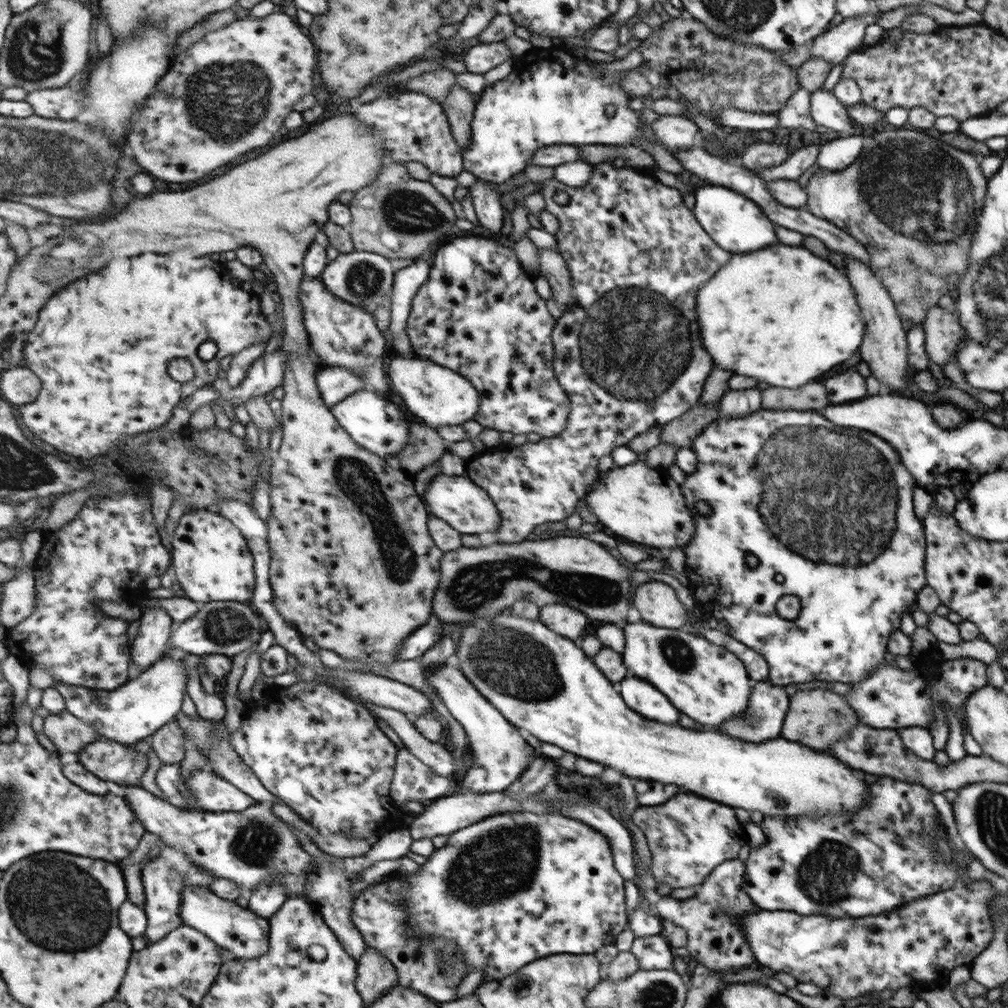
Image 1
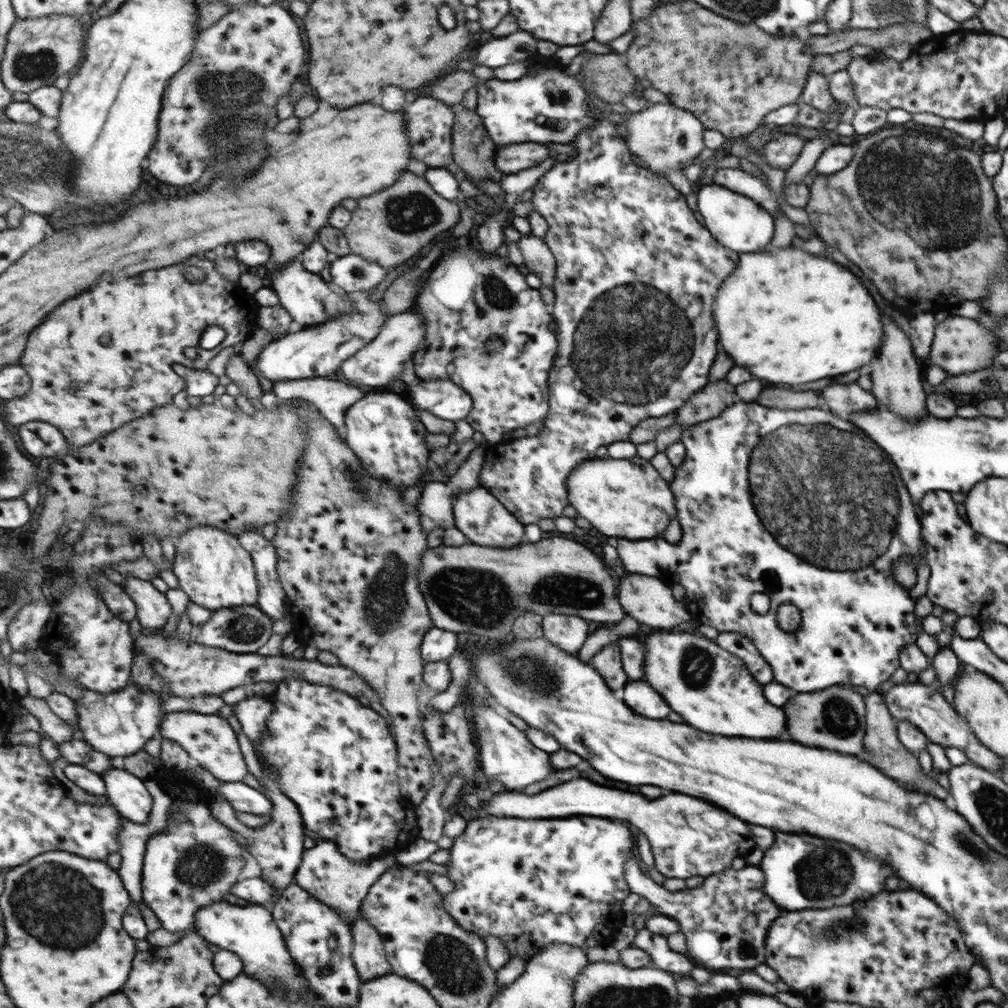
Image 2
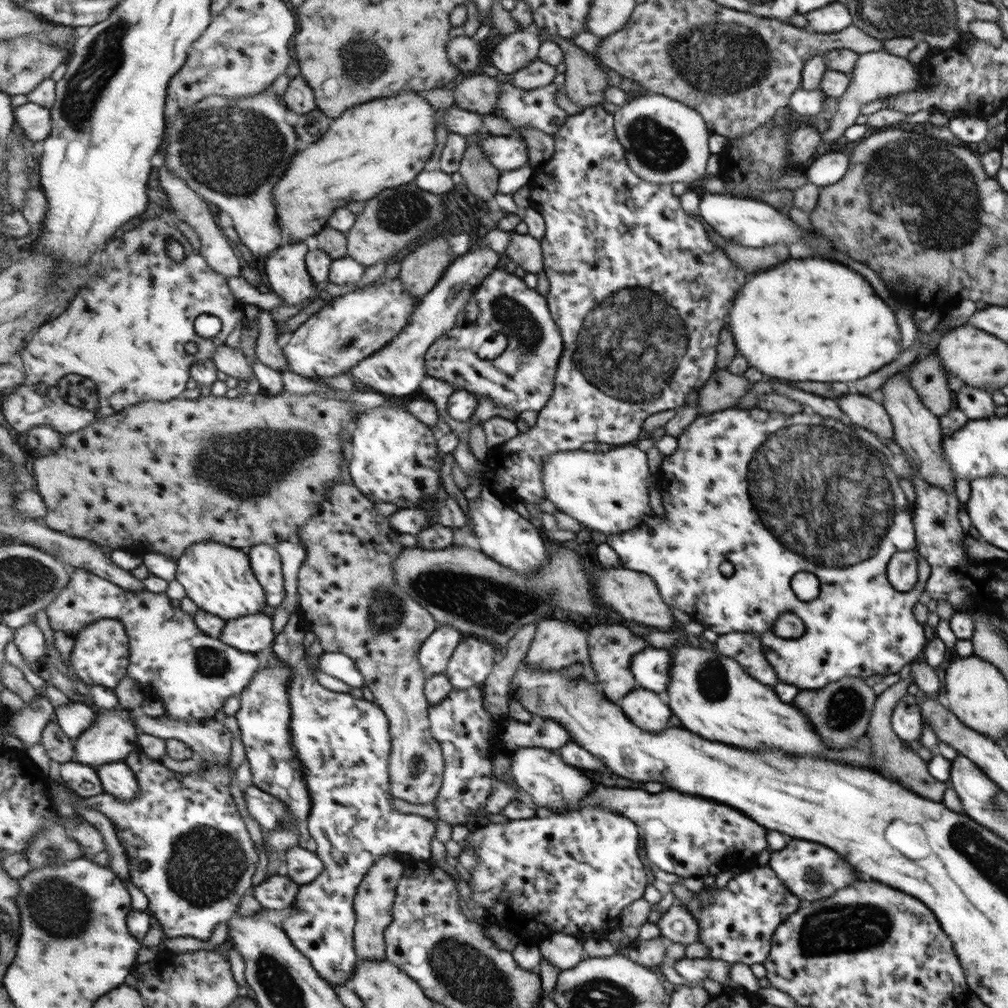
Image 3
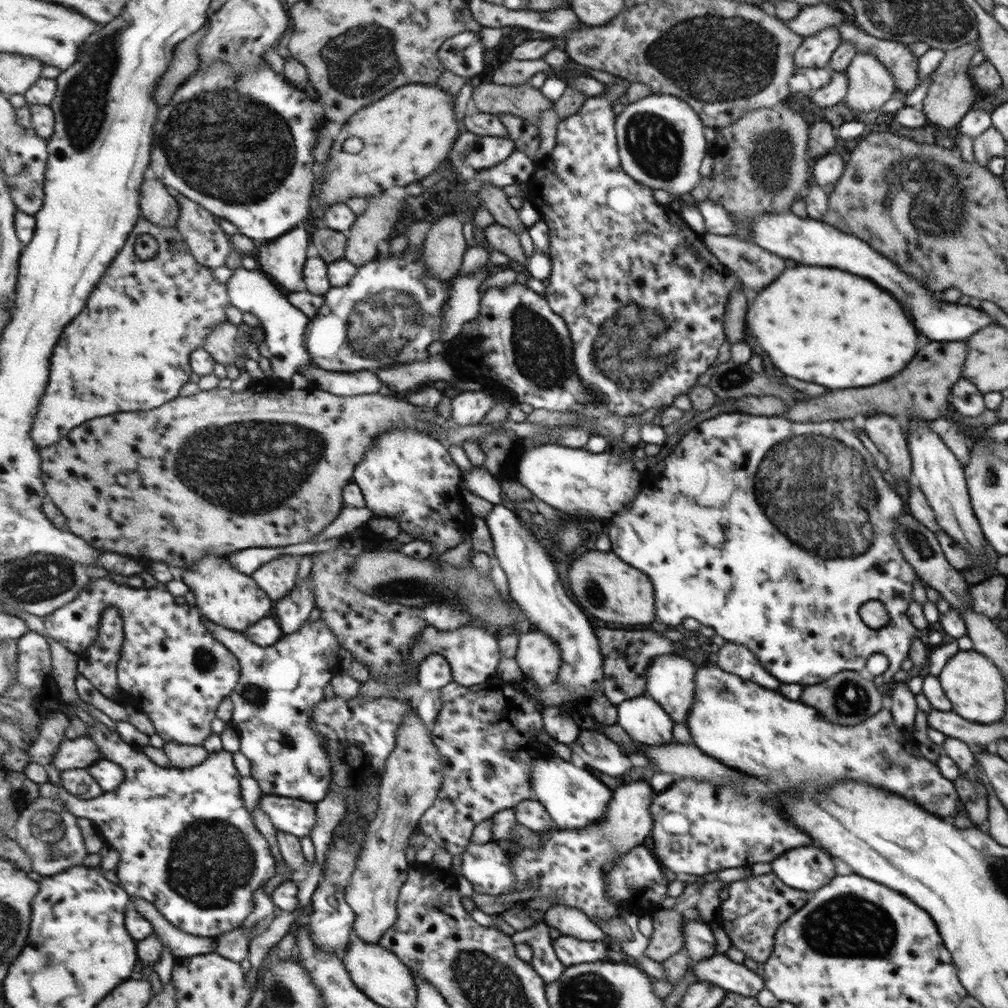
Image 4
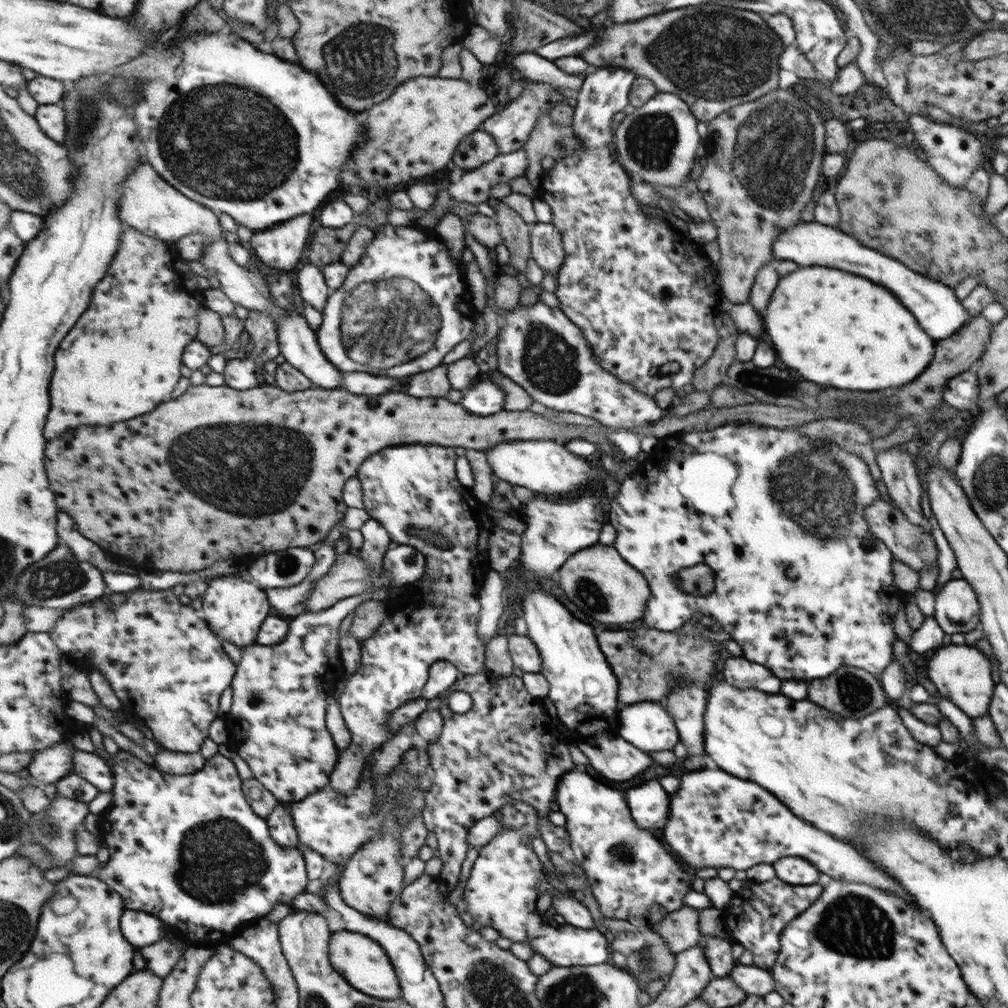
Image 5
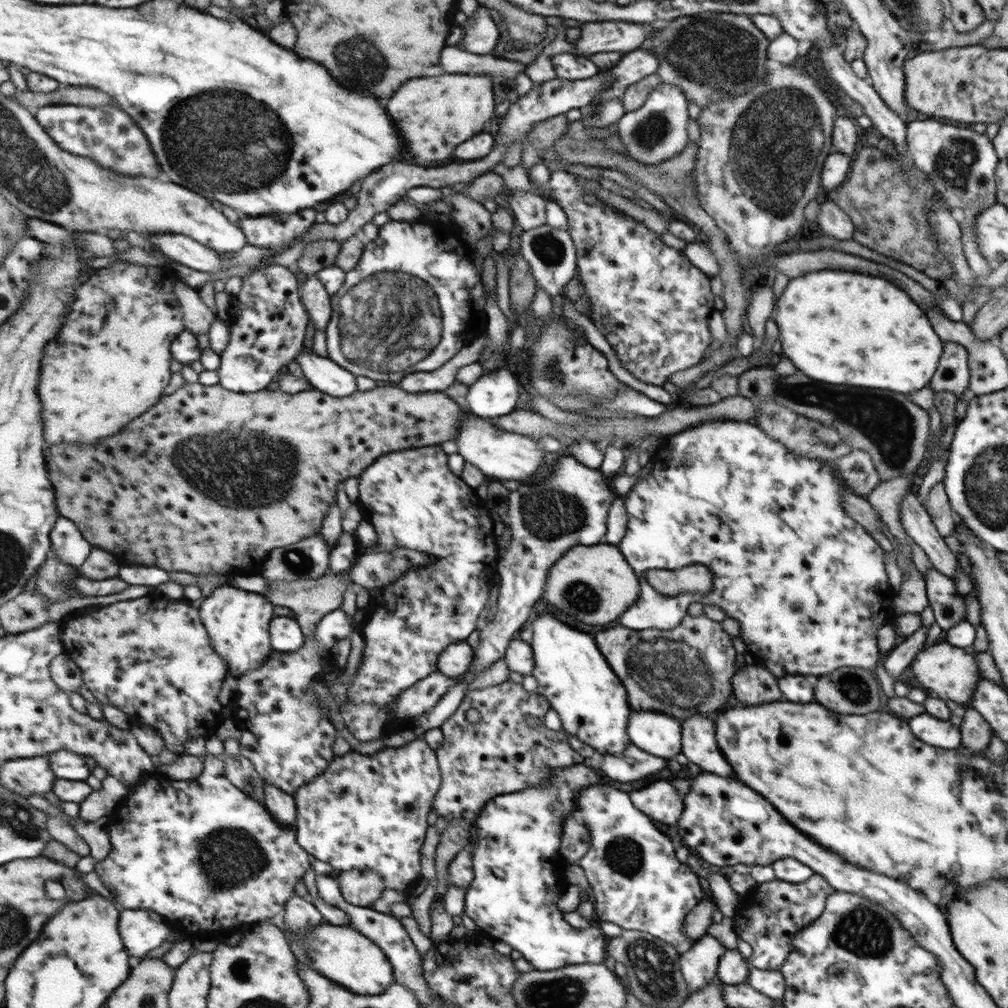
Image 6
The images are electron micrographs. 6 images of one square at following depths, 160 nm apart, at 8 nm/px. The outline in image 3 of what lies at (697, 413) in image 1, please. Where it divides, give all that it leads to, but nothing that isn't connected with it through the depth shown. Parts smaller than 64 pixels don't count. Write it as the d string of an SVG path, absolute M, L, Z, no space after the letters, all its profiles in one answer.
M727 369L715 371L697 390L697 408L700 412L733 408L749 388L751 384L743 376L735 376Z

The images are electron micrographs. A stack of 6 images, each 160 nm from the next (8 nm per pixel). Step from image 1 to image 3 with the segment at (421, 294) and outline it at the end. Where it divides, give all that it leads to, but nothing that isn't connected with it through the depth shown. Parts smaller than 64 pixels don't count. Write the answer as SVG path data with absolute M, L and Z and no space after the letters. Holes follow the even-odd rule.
M497 268L481 283L481 286L476 288L467 306L457 317L455 328L452 328L443 338L440 338L428 351L426 356L427 376L443 382L451 382L458 390L464 389L475 394L478 400L481 400L479 396L489 396L497 406L507 407L518 413L525 412L525 410L534 410L539 413L547 407L553 393L555 393L555 377L557 377L559 362L562 360L565 348L562 330L552 315L546 296L543 296L536 288L529 288L523 281L523 277L515 276L514 273L507 273L504 268ZM496 334L505 334L509 339L509 346L504 355L495 358L495 360L477 358L481 345ZM441 352L445 352L447 356L471 354L473 358L477 358L477 360L473 360L475 362L473 368L475 368L475 374L481 376L481 378L471 382L471 384L465 384L463 382L463 372L461 372L461 376L457 376L455 372L438 372L438 354L441 354Z

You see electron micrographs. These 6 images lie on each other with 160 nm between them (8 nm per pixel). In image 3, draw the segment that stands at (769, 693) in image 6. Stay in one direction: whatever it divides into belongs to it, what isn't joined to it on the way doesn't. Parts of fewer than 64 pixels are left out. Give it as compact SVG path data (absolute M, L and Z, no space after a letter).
M729 632L724 635L718 635L714 642L717 652L723 656L729 656L733 660L739 660L739 664L743 668L747 668L747 672L751 672L751 676L755 680L761 681L767 686L777 684L779 680L773 674L770 663L765 662L765 654L762 652L762 644L757 634L750 632Z

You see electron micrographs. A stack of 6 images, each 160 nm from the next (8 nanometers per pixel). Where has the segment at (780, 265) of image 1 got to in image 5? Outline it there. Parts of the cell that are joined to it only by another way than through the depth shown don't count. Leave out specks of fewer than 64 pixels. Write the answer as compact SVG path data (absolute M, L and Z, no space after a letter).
M797 268L795 272L783 276L773 290L769 304L762 313L762 324L767 320L767 336L773 344L777 358L797 370L809 382L833 388L847 388L847 390L881 390L911 384L911 380L918 378L934 356L935 340L915 322L911 312L883 286L869 282L867 278L847 274L835 268Z

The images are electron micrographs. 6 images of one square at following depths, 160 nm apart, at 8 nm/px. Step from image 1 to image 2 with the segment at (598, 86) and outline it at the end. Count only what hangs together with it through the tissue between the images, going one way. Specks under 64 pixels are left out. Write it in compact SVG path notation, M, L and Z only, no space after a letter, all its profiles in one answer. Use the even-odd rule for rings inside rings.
M529 72L513 81L499 80L495 77L483 80L477 88L476 112L483 119L485 132L493 140L499 151L513 143L556 142L569 144L582 131L583 127L592 125L596 120L587 116L583 87L571 76L555 76L555 74L537 74L529 80ZM549 80L557 88L549 90ZM563 92L563 94L561 94Z

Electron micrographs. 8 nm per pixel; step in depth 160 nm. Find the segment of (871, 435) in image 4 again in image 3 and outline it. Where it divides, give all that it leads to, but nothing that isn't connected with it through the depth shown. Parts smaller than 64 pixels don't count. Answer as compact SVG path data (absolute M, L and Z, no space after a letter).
M847 394L839 400L839 408L853 424L874 433L884 445L892 444L893 425L882 404L876 404L863 396Z

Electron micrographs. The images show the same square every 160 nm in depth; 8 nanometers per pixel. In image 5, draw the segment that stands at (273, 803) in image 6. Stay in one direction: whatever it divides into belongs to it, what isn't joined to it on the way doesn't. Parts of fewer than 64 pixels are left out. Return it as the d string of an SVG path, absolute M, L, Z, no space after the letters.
M280 802L267 819L271 836L279 846L293 848L302 846L295 826L294 816L288 807L288 803Z

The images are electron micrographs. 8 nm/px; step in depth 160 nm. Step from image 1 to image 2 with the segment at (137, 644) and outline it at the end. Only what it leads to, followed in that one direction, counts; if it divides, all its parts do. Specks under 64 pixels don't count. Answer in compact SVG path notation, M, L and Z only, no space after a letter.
M127 574L125 578L123 587L136 602L137 619L142 630L148 633L156 633L161 630L173 612L169 600L165 599L165 593L161 592L151 580L141 580L130 574Z

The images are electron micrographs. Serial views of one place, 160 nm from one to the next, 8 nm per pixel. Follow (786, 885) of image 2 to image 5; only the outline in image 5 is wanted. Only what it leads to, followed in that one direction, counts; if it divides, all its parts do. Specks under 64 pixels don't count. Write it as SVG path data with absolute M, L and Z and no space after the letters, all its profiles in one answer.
M783 857L771 864L775 877L789 885L808 885L819 882L819 870L799 857Z

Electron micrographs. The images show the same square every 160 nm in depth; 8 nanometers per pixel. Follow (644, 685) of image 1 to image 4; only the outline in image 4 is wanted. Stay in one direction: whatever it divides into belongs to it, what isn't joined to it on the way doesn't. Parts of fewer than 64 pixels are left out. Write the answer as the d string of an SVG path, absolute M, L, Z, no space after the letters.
M637 696L619 703L616 707L616 724L621 726L631 740L659 746L671 742L674 721L658 701L647 696Z

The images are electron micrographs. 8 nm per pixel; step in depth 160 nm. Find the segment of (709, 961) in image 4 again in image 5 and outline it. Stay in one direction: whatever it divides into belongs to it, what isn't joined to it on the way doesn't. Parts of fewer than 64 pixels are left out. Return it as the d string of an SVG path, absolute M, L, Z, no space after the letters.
M736 963L727 975L747 995L763 996L773 991L773 980L768 970L757 968L755 965L742 965Z

